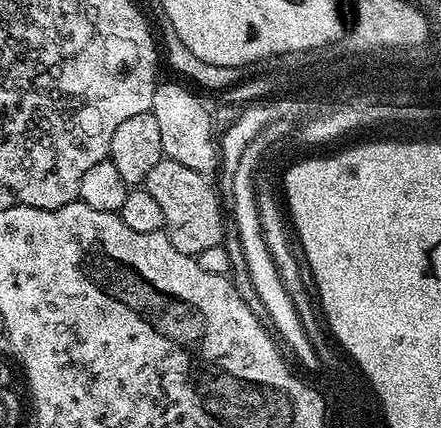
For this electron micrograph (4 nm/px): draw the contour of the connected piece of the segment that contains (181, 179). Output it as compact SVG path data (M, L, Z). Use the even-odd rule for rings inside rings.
M167 158L160 160L158 166L146 174L143 187L158 201L164 219L163 232L170 242L182 254L197 256L209 246L224 244L224 212L220 209L221 193L214 187L213 181L205 173L190 170L190 166L182 166L182 162L174 162Z

